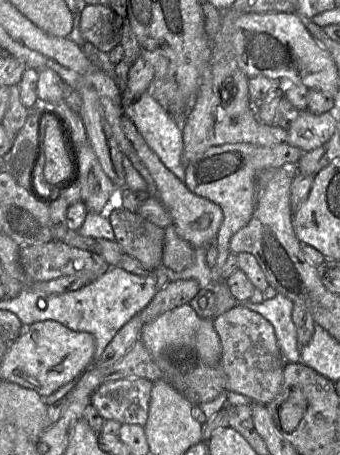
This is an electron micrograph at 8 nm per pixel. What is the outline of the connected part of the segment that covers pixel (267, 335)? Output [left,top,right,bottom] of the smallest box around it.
[213,303,286,403]

